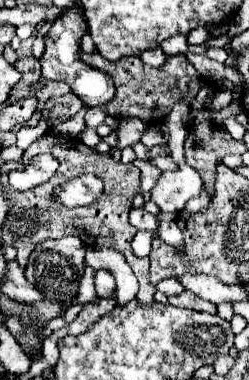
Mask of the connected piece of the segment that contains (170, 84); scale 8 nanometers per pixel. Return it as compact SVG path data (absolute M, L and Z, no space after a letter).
M94 52L88 56L82 54L82 60L86 64L90 64L92 68L104 70L106 74L112 76L116 94L108 104L104 104L104 108L106 108L106 114L116 120L140 118L146 126L150 126L150 124L154 124L152 114L156 114L158 118L166 118L170 114L170 110L174 108L174 102L182 100L182 102L186 102L186 106L192 106L200 88L208 88L208 100L206 100L204 108L212 108L212 98L220 92L220 86L214 80L200 76L198 70L188 62L188 58L184 54L168 58L160 68L142 64L142 60L138 56L126 56L122 60L110 62L110 60L98 56L98 52Z

